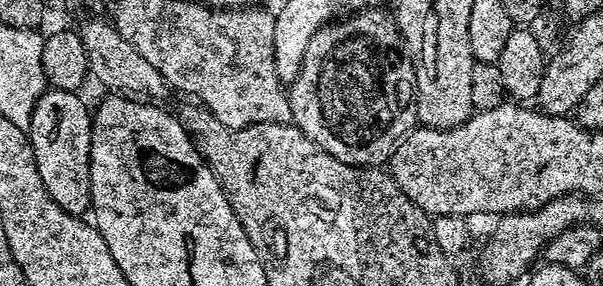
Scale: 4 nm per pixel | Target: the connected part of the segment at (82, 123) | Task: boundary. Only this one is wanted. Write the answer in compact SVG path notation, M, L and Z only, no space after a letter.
M47 87L34 103L30 114L28 139L40 170L44 190L68 214L82 216L90 208L90 126L92 112L78 92Z

